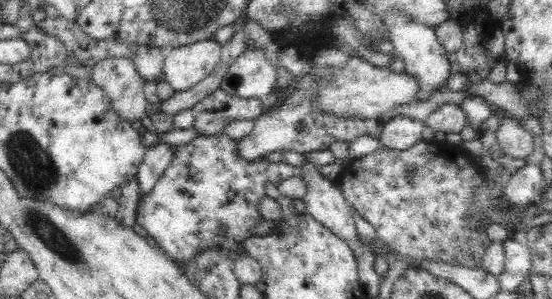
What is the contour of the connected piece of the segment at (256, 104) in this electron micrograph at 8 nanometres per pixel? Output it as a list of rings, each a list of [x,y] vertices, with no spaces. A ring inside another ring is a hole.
[[[220,88],[215,89],[213,93],[198,101],[192,108],[195,112],[194,124],[192,126],[195,127],[198,136],[219,135],[219,133],[224,133],[225,127],[227,127],[227,121],[233,121],[233,119],[250,119],[255,121],[263,112],[259,98],[243,99],[236,95],[229,95]]]

